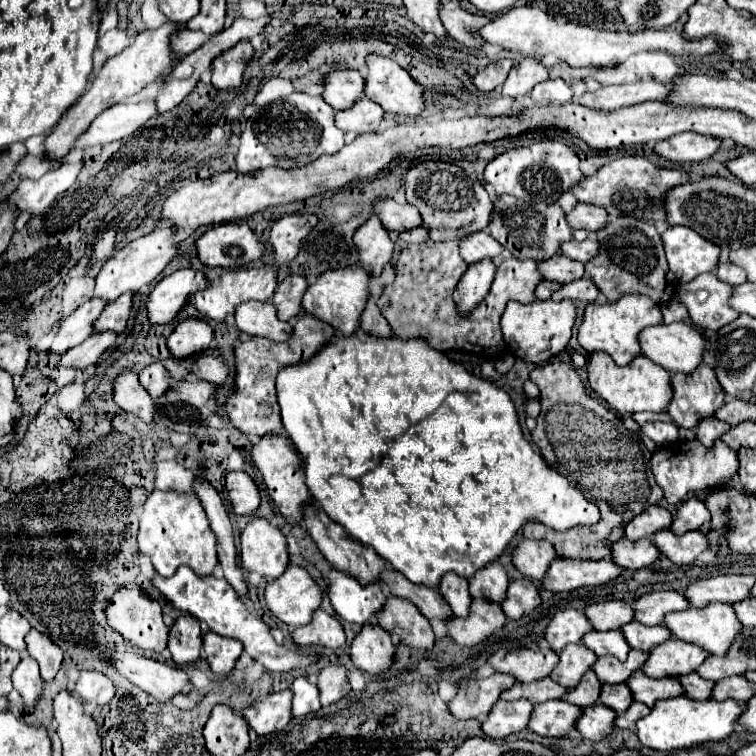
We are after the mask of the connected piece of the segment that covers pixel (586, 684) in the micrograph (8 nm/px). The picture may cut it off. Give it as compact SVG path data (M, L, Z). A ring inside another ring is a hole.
M589 671L585 675L585 681L581 681L581 685L577 685L577 689L571 689L569 693L565 693L563 701L569 701L577 707L591 707L599 701L601 685L603 683L597 679L597 675L593 671Z

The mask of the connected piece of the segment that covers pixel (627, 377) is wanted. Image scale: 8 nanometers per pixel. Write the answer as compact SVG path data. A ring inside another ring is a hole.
M591 353L587 363L587 373L589 373L589 387L601 399L605 399L611 405L611 409L619 411L621 415L637 411L663 413L673 399L671 373L667 369L661 369L659 365L653 365L653 361L649 361L647 357L635 357L629 365L619 367L609 355Z

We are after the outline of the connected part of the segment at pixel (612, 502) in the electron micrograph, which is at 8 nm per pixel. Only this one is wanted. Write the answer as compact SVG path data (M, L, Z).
M571 363L539 365L531 371L529 379L541 389L541 423L531 431L533 443L553 469L567 477L601 509L601 521L565 533L555 533L553 529L545 529L545 525L529 523L523 527L523 537L551 541L561 557L609 559L611 545L623 537L625 525L649 505L663 499L663 489L649 473L651 453L639 443L639 439L633 439L633 433L629 433L617 419L593 413L593 399Z

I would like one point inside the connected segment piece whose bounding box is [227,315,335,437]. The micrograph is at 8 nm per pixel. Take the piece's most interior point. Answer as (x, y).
(253, 409)

